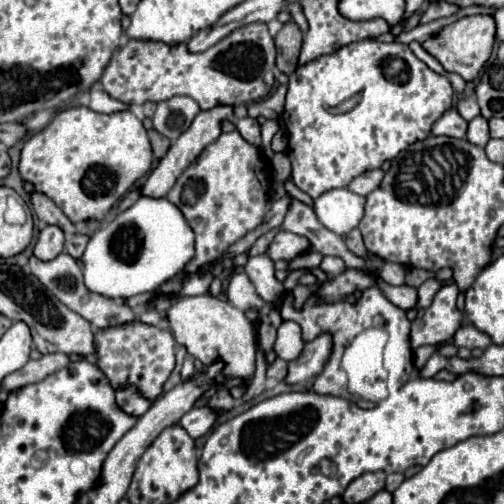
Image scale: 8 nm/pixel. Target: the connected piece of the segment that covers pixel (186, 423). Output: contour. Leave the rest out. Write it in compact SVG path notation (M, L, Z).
M208 406L192 408L190 412L186 412L178 420L178 426L182 426L192 438L200 438L200 436L204 436L212 428L216 418L218 418L218 414L214 410L210 410Z

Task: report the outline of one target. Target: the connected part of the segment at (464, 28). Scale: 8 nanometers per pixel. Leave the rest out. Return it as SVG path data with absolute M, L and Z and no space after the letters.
M488 14L464 16L464 18L456 20L454 24L444 26L440 32L430 34L422 42L422 48L428 54L432 54L444 66L446 72L456 72L464 80L474 80L478 76L478 72L482 70L482 66L486 64L486 60L490 58L490 54L492 54L494 30L496 30L496 24L494 24L492 16L488 16Z

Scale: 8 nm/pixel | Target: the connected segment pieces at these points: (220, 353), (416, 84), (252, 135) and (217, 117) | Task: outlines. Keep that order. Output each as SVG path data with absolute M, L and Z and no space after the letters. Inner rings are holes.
M212 294L174 296L174 302L166 310L164 318L176 344L184 346L192 358L198 358L204 366L222 360L222 374L226 378L240 378L244 384L252 380L256 370L256 338L254 328L242 310Z
M360 40L342 46L338 52L320 56L300 68L290 76L286 108L282 114L282 124L288 132L288 156L292 160L292 180L294 184L316 198L332 188L348 186L356 176L380 168L386 160L396 158L404 148L416 140L424 140L430 134L432 124L452 106L452 84L446 76L430 70L414 52L400 42L376 42ZM348 98L362 100L352 108L352 114L330 114L326 108L334 108Z
M246 116L246 118L236 120L236 130L238 130L250 144L260 146L260 142L262 142L262 138L260 138L260 122L258 122L256 118Z
M216 106L216 108L212 108L212 110L200 112L200 114L196 116L196 120L192 122L192 126L170 146L168 154L160 160L160 164L156 166L156 170L150 172L148 180L146 180L144 186L140 188L140 194L142 194L142 196L152 196L152 198L164 198L164 196L170 192L170 188L176 184L180 172L184 172L184 168L188 168L188 164L192 164L192 162L196 160L196 156L198 156L210 142L214 142L214 140L220 136L220 132L222 132L222 122L224 122L224 120L232 120L232 118L234 118L234 116L232 116L232 108L230 108L230 106Z

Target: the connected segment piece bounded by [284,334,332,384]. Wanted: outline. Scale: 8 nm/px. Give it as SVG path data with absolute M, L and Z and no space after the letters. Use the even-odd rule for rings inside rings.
M322 334L316 340L308 342L304 346L302 354L296 360L288 362L288 374L286 374L284 382L286 384L302 384L302 382L314 380L322 372L326 360L330 356L330 350L332 350L330 334Z

